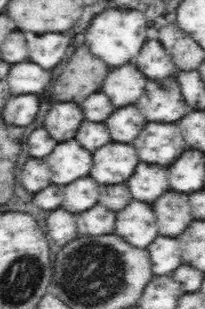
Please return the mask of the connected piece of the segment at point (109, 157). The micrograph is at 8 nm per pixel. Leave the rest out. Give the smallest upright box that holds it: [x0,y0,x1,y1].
[90,143,140,185]

